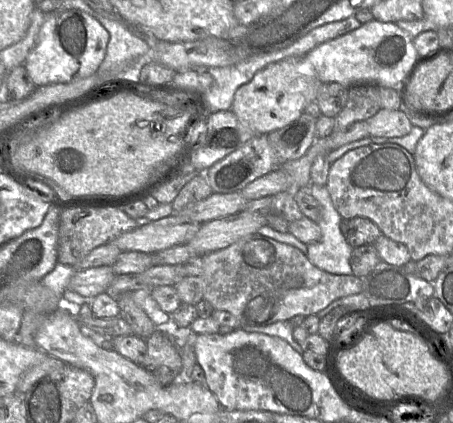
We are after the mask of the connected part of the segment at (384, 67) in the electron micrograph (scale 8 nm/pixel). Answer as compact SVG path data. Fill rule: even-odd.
M374 19L313 48L297 62L297 71L315 76L323 84L337 82L346 87L375 84L397 89L418 55L408 32L395 22Z

